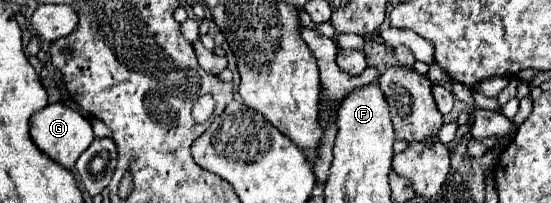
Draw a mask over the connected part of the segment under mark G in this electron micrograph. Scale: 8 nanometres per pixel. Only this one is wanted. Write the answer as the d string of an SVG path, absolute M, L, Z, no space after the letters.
M63 103L47 105L47 107L43 107L41 111L33 113L31 123L29 123L29 129L31 129L31 139L33 139L33 143L35 143L45 155L49 155L53 161L57 161L59 165L63 165L65 169L71 169L71 167L75 165L77 157L79 157L79 155L93 143L93 139L95 139L89 119L85 119L81 113L65 107Z

